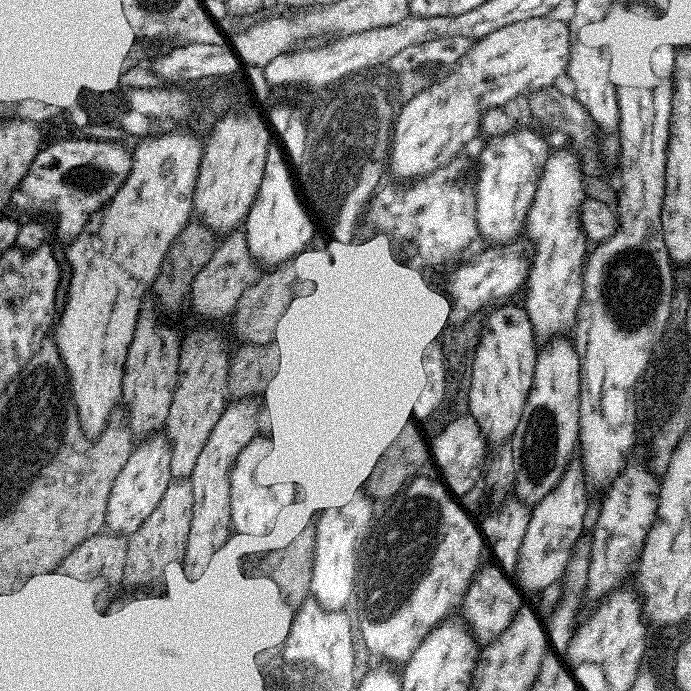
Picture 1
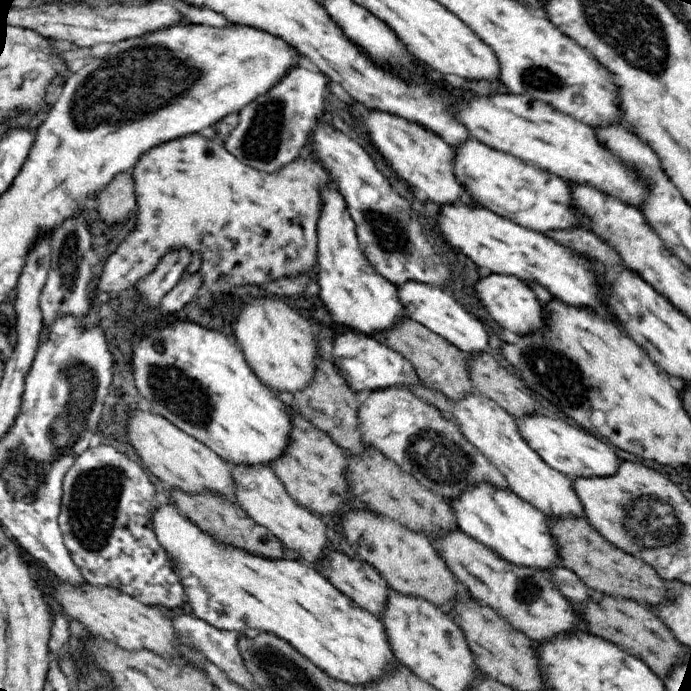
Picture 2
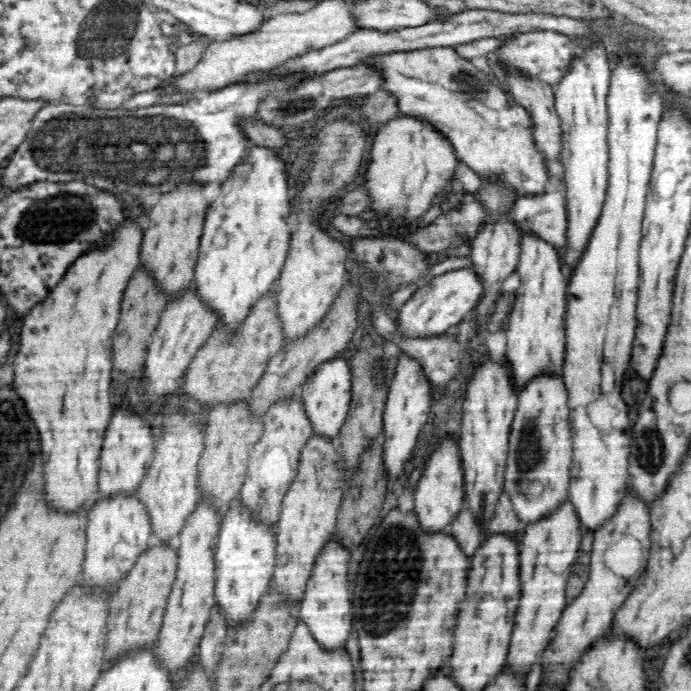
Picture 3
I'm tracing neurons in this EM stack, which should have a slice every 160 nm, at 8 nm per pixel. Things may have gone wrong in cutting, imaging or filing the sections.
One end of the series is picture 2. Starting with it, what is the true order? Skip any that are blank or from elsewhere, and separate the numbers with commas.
2, 3, 1

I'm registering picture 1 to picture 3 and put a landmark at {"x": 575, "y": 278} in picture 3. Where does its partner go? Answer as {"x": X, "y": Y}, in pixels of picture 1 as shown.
{"x": 597, "y": 272}

